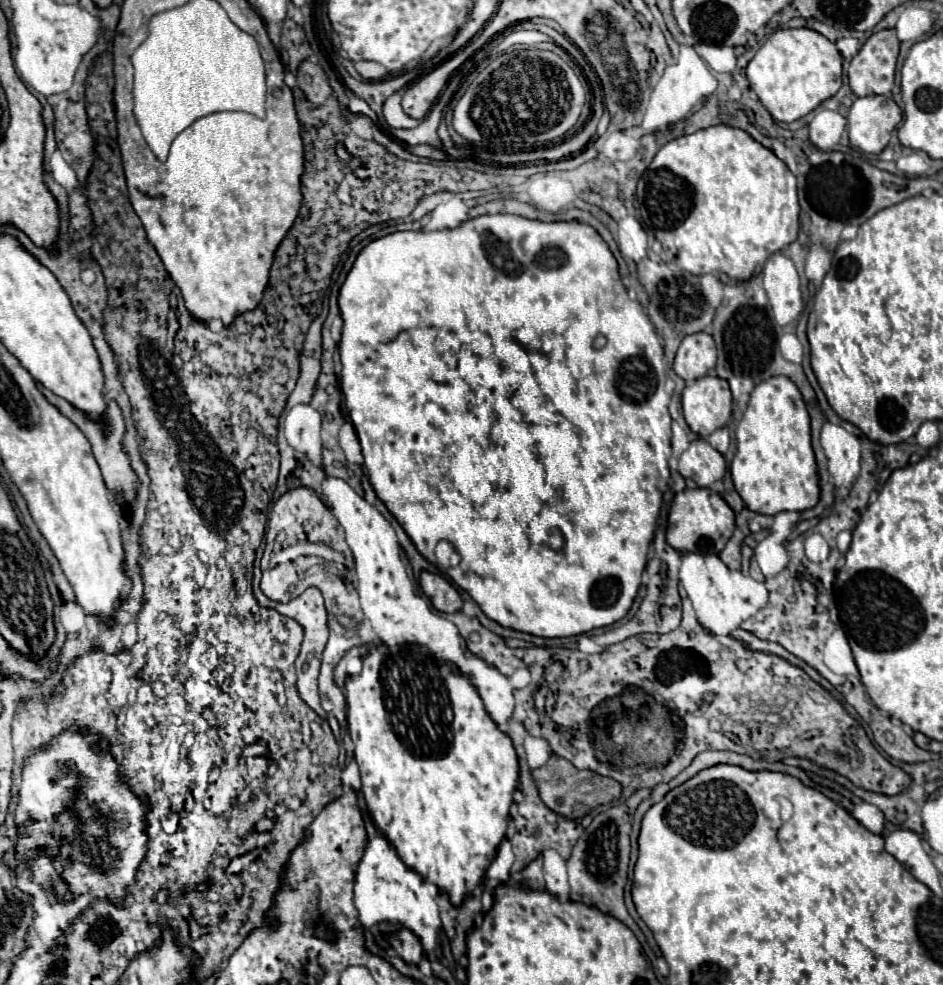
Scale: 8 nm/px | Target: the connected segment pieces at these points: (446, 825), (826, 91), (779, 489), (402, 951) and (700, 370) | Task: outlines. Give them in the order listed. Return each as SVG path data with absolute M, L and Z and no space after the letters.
M414 645L376 647L374 653L364 655L362 673L356 677L348 677L348 683L345 683L344 686L346 701L348 701L348 727L350 727L350 737L354 743L354 759L360 767L362 795L368 803L368 811L372 815L374 825L382 831L382 835L386 835L386 839L390 839L390 843L398 851L400 859L410 869L420 873L426 881L434 883L440 891L444 891L450 897L450 903L458 907L480 885L482 877L486 875L486 871L498 851L498 845L506 837L510 807L514 803L514 791L518 785L518 759L516 759L516 751L512 747L510 737L506 733L502 733L496 727L496 723L490 719L476 687L472 685L472 681L466 675L454 673L442 659L436 659L434 655L424 653L424 649L414 647Z
M778 29L746 65L750 89L776 121L796 121L842 87L842 57L832 41L812 29Z
M770 377L756 385L750 395L748 409L736 427L736 455L730 465L732 481L750 511L776 515L780 511L804 511L818 503L818 465L810 443L810 415L798 387L788 377Z
M398 931L394 935L386 937L392 945L392 949L410 965L418 965L420 959L424 957L424 949L420 939L412 931Z
M694 333L686 335L682 339L676 359L674 359L674 371L684 381L694 381L714 369L716 363L716 345L710 333Z

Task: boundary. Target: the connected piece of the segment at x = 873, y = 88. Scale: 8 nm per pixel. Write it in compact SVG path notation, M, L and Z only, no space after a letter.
M894 29L876 31L866 39L866 43L858 51L858 55L854 55L848 69L850 89L858 97L892 97L898 47L900 41L894 35Z

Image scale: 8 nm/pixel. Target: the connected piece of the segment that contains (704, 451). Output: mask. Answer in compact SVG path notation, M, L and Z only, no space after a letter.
M696 439L680 455L678 471L684 479L692 479L698 487L710 487L714 481L722 481L726 473L726 461L706 439Z

